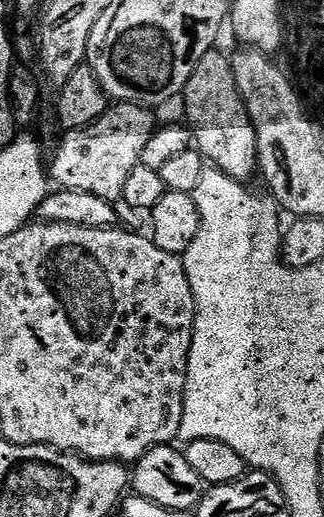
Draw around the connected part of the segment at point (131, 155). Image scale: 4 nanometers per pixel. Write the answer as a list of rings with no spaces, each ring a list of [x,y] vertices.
[[[116,103],[108,107],[105,115],[94,124],[82,130],[71,130],[59,144],[55,157],[49,160],[49,176],[56,180],[59,188],[81,190],[85,194],[97,194],[97,198],[105,198],[112,202],[123,199],[125,182],[129,174],[139,165],[141,154],[153,138],[157,122],[156,113],[144,108],[142,104]]]

